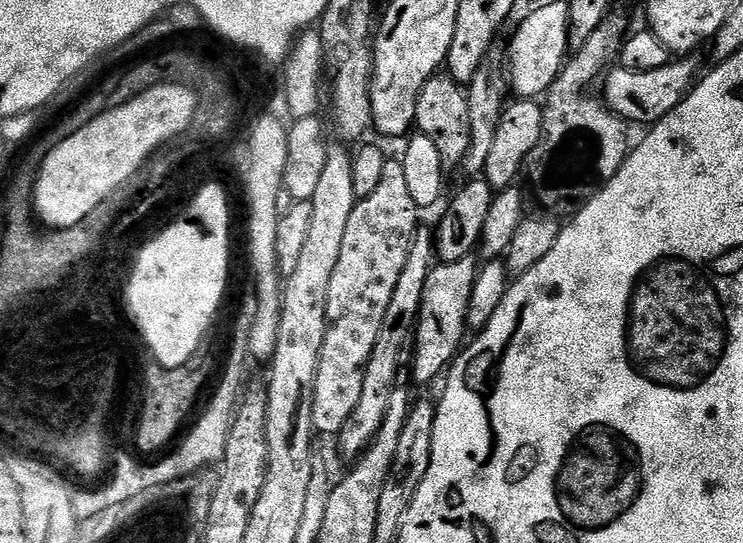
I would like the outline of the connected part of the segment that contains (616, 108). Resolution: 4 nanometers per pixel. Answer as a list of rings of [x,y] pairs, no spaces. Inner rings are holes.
[[[684,54],[681,55],[679,58],[669,59],[666,66],[662,66],[661,68],[658,68],[656,70],[638,70],[637,72],[635,72],[634,70],[626,70],[625,68],[619,66],[609,67],[602,76],[602,84],[604,80],[604,96],[602,95],[603,103],[606,105],[608,111],[613,112],[615,116],[619,116],[620,119],[625,122],[631,122],[631,120],[633,120],[633,122],[636,124],[644,124],[643,126],[651,126],[653,124],[657,124],[658,121],[660,121],[662,118],[666,118],[667,116],[669,116],[672,111],[675,110],[675,108],[684,101],[684,97],[688,95],[690,89],[697,83],[698,75],[696,76],[696,71],[699,70],[700,64],[698,61],[695,60],[696,58],[697,57],[695,55]]]

